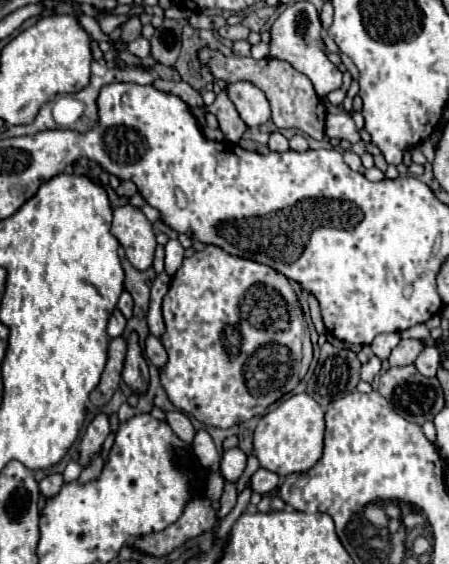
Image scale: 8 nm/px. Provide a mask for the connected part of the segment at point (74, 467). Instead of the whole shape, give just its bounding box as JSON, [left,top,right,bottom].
[63,456,81,484]

